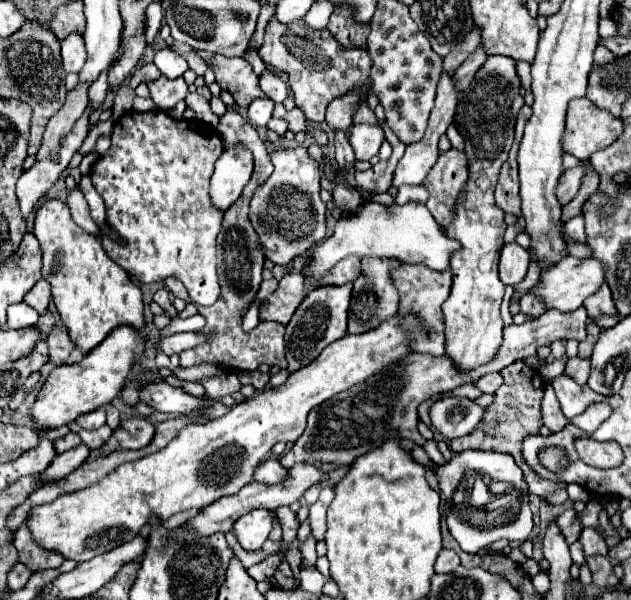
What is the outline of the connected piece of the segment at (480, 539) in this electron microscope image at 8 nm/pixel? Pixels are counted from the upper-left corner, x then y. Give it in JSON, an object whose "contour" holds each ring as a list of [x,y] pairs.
{"contour":[[[462,451],[436,469],[440,489],[446,497],[446,523],[462,551],[478,553],[498,539],[524,541],[532,531],[528,487],[514,457],[506,453]]]}

